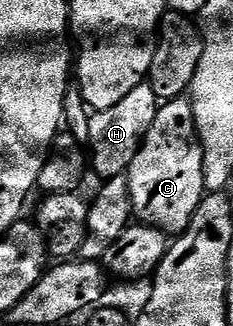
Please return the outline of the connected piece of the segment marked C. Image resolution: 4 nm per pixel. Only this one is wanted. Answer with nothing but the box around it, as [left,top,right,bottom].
[127,99,207,234]

